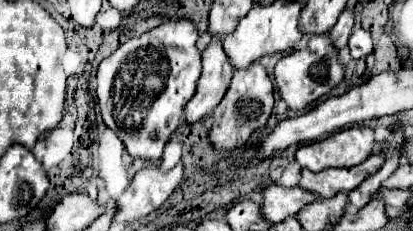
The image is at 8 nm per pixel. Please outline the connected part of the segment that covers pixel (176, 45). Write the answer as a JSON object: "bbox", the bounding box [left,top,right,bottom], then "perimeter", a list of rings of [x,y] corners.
{"bbox":[98,18,202,160],"perimeter":[[[164,18],[164,22],[142,36],[134,36],[126,40],[116,52],[104,58],[98,66],[98,104],[102,112],[102,120],[108,128],[112,128],[118,138],[124,142],[126,150],[134,158],[158,160],[162,156],[162,148],[168,142],[170,134],[178,128],[180,116],[184,112],[184,104],[194,96],[196,82],[202,72],[200,50],[196,48],[198,30],[188,18]]]}

